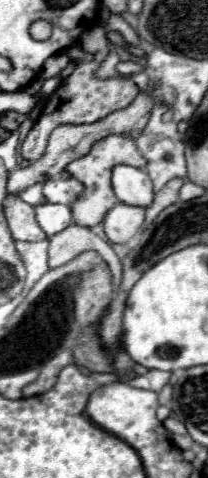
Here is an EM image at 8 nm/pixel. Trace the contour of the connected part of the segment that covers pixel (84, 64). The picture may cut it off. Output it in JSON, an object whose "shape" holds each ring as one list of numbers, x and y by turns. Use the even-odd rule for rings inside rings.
{"shape":[[95,26,91,30,87,30,81,40,79,40,79,46,83,48,83,52,91,54,93,60,81,60,77,62,77,68,75,72,47,98,47,104,45,108,41,110,37,122,33,124,33,128,29,130,29,134,25,136,23,140,23,148,21,148,21,154,25,160,29,162,35,162,39,160,43,154,45,154,45,148,47,148,47,140,51,136,51,132,57,128,57,126,63,126,63,124,93,124,97,120,103,120,105,116,109,116,111,112,115,110,123,110,127,108,133,98,139,94,139,88,129,82,129,80,119,80,119,78,109,78,109,80,95,80,93,78,93,72,99,68,101,60,107,56,107,36,105,36,105,28,101,26]]}

